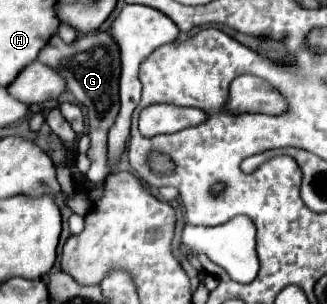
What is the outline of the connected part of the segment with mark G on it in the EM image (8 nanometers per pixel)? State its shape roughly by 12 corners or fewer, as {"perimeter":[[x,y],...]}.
{"perimeter":[[109,30],[57,34],[39,62],[87,108],[91,168],[105,182],[107,132],[119,112],[119,46]]}

